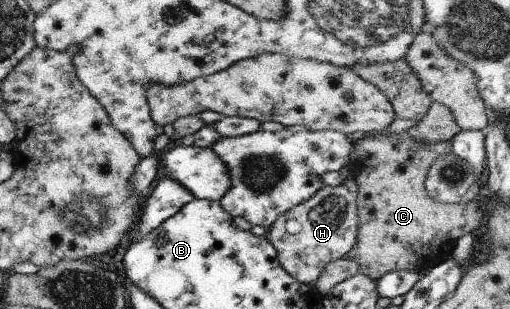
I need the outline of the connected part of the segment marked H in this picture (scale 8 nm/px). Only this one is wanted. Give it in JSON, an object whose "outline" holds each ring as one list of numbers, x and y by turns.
{"outline":[[352,162,347,167,349,174,342,184,338,185,338,187,324,185,316,191,311,199,280,215,278,220,267,231,266,238,276,249,280,266,299,283,305,285,315,284,324,267,330,261,347,257,348,253,356,245,359,227,359,214,357,213,358,185,355,181,356,167]]}

